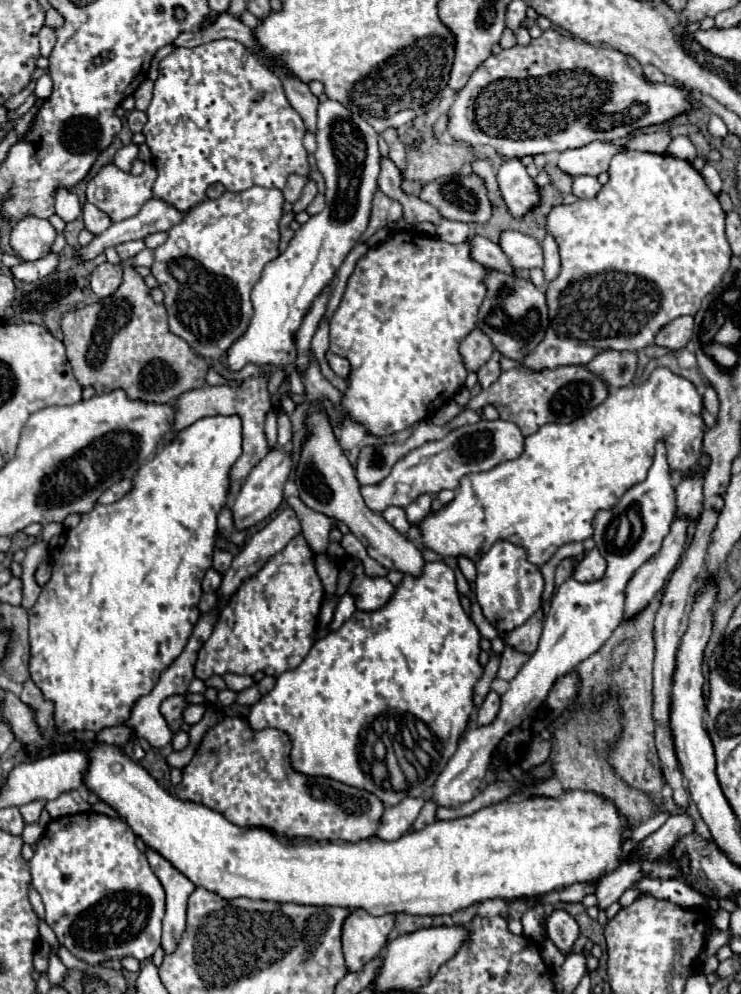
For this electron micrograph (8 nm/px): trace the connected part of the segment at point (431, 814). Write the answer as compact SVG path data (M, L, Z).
M428 798L428 800L426 800L426 804L424 804L424 808L422 808L422 812L420 812L420 816L416 818L416 822L412 824L412 828L410 828L410 830L422 830L424 826L432 824L432 822L436 820L436 810L438 810L438 806L434 804L434 800L432 800L432 798Z

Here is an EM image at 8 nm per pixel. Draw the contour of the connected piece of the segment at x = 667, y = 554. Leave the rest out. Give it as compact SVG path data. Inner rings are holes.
M676 516L672 522L670 534L664 538L660 552L656 552L648 562L644 562L630 584L626 586L626 608L624 616L630 618L638 614L658 590L662 590L666 578L674 572L686 544L686 530L694 520L686 520L686 516Z

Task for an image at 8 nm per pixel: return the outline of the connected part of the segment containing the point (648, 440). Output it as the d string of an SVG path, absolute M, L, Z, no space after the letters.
M656 368L644 384L610 390L610 396L586 416L570 424L546 424L536 434L528 436L520 458L502 462L488 472L462 476L454 500L440 510L432 510L420 524L416 524L420 528L422 546L440 556L466 556L478 562L478 556L488 552L494 542L510 540L512 544L526 548L528 560L540 566L550 560L562 544L590 538L594 532L594 514L600 508L612 508L630 486L646 478L648 468L652 466L656 440L664 438L672 470L688 472L694 468L700 458L704 434L700 410L702 396L698 390L668 368Z

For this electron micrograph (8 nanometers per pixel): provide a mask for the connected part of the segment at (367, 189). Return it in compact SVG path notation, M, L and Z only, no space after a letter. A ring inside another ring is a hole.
M326 100L318 108L316 144L316 164L326 180L326 208L302 224L288 248L264 266L262 278L252 290L254 316L246 332L226 350L224 356L230 372L238 372L246 364L270 364L274 368L282 368L294 394L304 392L296 372L296 334L312 302L332 282L336 270L366 230L380 174L378 134L366 120L362 120L362 116L350 112L336 100Z

